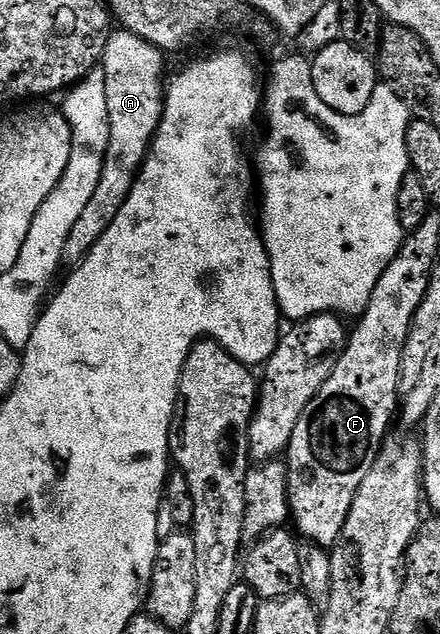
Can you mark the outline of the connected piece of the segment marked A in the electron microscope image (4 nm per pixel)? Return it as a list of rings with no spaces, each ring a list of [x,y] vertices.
[[[114,30],[106,37],[104,54],[100,61],[100,70],[104,74],[104,86],[106,87],[106,109],[108,110],[110,141],[104,154],[100,182],[96,182],[96,194],[92,194],[88,206],[84,206],[80,218],[76,218],[76,226],[72,226],[72,231],[69,232],[68,238],[64,242],[63,265],[77,266],[82,263],[83,258],[92,250],[92,246],[96,246],[96,242],[104,234],[104,230],[108,230],[108,226],[112,226],[112,218],[116,218],[120,206],[124,206],[124,202],[130,197],[134,179],[138,176],[138,170],[141,168],[142,163],[146,161],[146,153],[150,150],[150,144],[154,140],[158,123],[162,121],[162,109],[164,107],[162,59],[164,59],[164,53],[161,48],[144,42],[144,38],[140,38],[131,32]]]

